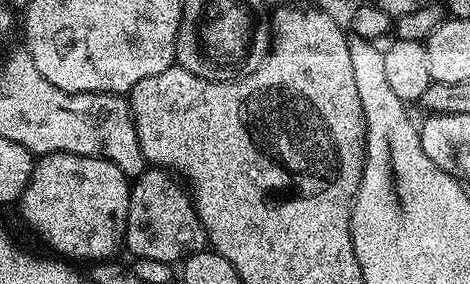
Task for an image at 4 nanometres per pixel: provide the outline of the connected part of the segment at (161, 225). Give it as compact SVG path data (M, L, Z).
M147 168L139 178L133 179L124 246L125 249L131 250L134 258L164 260L171 264L178 264L207 245L206 230L198 223L198 214L194 211L193 201L182 202L183 187L181 185L178 187L173 180L175 181L167 171L161 168Z

